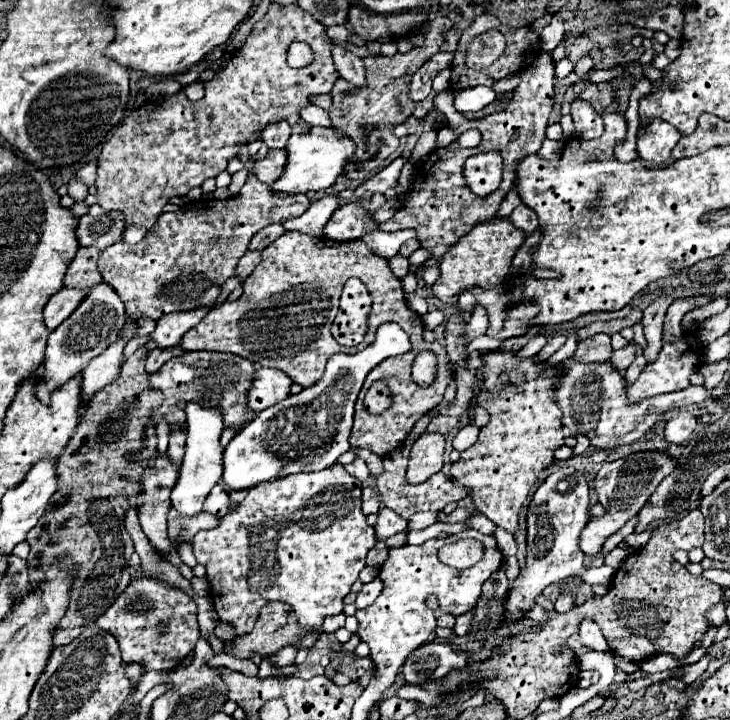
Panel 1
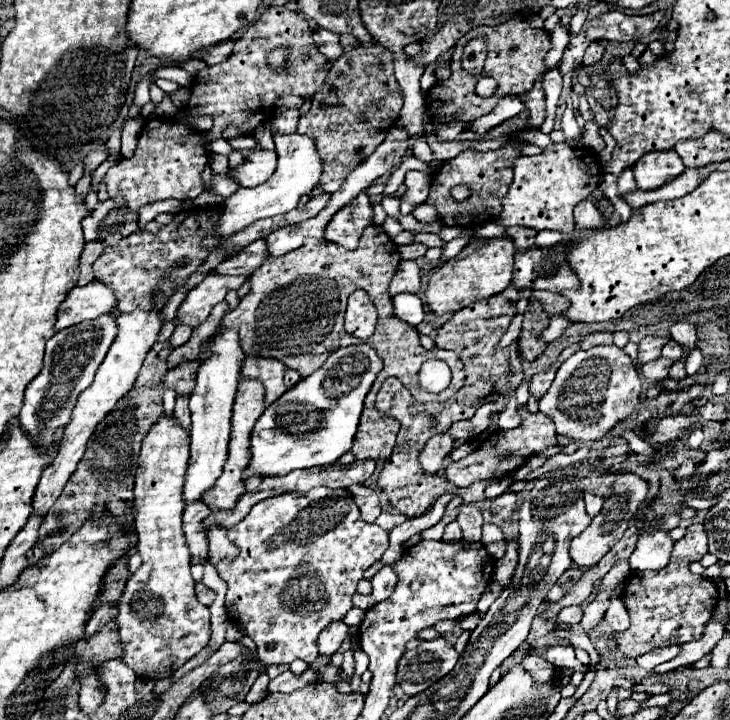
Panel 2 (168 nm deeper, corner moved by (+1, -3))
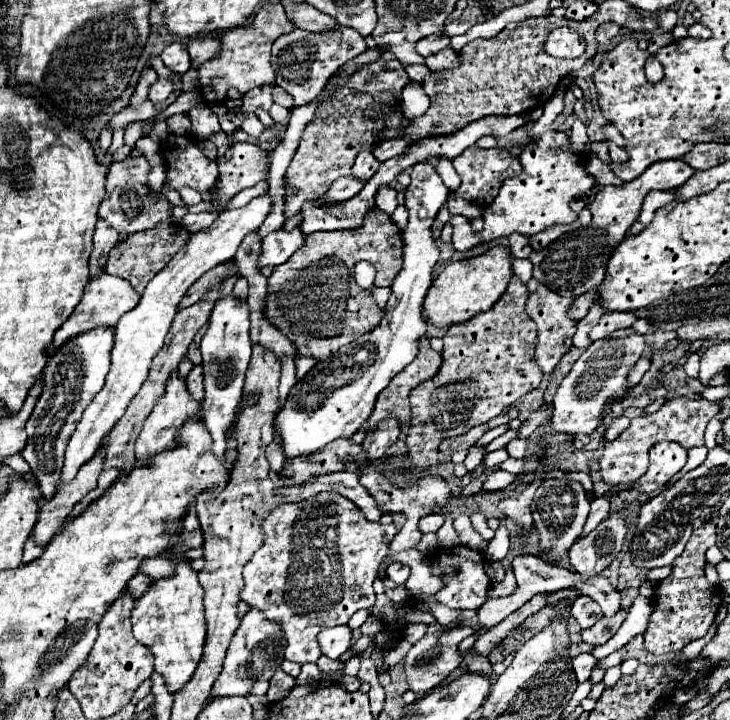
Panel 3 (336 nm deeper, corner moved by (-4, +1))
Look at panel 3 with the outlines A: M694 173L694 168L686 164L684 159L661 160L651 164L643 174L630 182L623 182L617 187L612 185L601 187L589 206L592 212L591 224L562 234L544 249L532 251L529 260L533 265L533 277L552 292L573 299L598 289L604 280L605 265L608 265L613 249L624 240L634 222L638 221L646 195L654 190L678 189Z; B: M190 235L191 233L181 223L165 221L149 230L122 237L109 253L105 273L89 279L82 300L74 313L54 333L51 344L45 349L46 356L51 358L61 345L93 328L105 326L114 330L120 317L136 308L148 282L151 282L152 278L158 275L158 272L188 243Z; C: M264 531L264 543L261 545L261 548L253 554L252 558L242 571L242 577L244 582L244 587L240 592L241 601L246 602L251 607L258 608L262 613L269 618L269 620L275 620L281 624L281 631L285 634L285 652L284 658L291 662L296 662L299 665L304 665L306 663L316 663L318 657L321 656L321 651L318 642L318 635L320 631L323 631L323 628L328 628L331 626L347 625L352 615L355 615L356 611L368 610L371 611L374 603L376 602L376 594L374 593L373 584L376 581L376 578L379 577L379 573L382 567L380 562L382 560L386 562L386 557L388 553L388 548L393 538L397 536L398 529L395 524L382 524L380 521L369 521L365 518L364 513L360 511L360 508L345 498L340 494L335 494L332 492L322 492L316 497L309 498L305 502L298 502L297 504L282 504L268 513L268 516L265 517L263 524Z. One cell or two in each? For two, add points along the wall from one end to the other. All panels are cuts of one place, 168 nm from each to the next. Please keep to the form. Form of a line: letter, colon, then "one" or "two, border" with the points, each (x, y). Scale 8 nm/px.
A: one
B: two, border (105, 273), (123, 277), (140, 295)
C: one

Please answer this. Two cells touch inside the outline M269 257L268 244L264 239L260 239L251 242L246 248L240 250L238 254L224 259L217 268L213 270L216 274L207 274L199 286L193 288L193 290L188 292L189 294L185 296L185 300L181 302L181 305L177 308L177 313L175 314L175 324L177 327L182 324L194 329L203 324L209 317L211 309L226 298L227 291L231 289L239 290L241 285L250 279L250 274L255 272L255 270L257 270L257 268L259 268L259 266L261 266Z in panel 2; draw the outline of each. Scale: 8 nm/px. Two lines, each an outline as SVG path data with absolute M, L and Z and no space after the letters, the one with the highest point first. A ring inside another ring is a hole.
M255 240L238 254L224 259L213 271L223 275L250 275L269 257L267 242Z
M207 274L205 279L193 288L181 302L175 314L175 324L197 328L209 317L211 309L226 298L228 290L239 290L250 279L250 275Z

